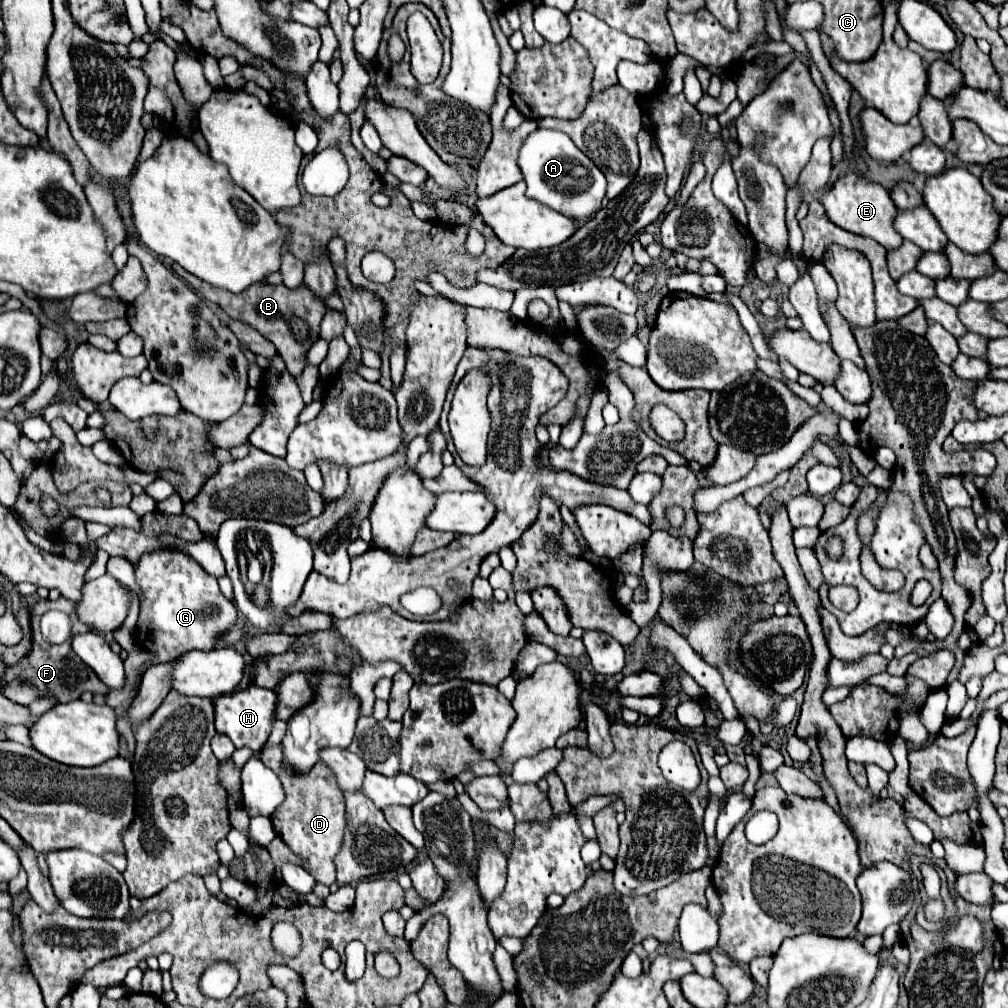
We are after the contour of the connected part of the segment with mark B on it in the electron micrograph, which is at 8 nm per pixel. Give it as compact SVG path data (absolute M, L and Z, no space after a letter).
M172 263L172 269L184 279L188 281L198 293L202 293L208 301L220 305L232 319L244 321L252 327L256 327L260 331L260 335L264 335L268 341L272 341L276 345L278 355L284 359L290 375L300 377L306 363L306 355L308 349L318 341L320 337L320 321L322 315L326 313L326 305L316 297L314 291L310 291L308 285L300 285L296 289L288 289L286 285L270 285L270 283L254 283L250 285L246 291L234 295L230 291L222 291L202 279L198 279L192 273L186 273L184 267L180 267L178 263Z

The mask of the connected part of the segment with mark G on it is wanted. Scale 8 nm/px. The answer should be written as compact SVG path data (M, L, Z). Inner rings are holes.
M176 549L144 553L134 565L134 575L142 593L136 637L142 649L152 653L152 659L146 661L138 671L134 685L138 691L138 683L150 665L174 661L178 655L192 649L216 649L218 639L238 621L238 609L222 595L216 577L208 575L198 563L194 563L194 559Z

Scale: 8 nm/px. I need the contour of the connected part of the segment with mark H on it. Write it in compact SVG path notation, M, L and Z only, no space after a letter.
M248 685L246 689L234 691L230 695L220 695L214 699L214 715L216 715L216 731L232 739L236 749L248 747L252 751L260 751L270 735L274 721L274 703L276 695L270 689L262 689L256 685Z

